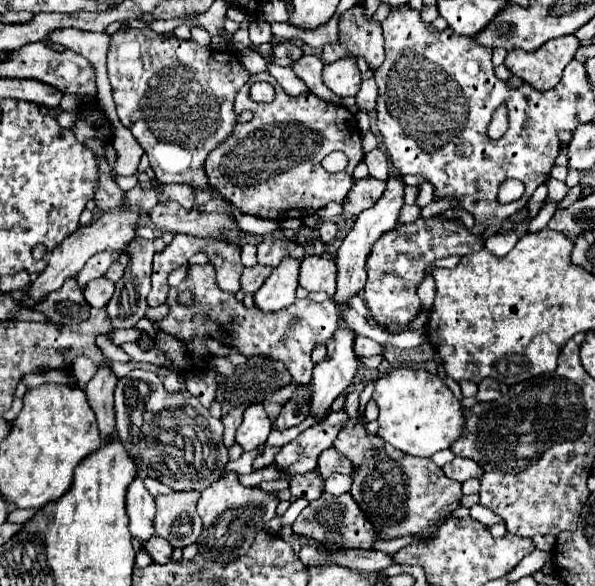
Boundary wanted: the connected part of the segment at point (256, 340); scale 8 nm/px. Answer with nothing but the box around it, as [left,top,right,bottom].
[158,264,340,384]

